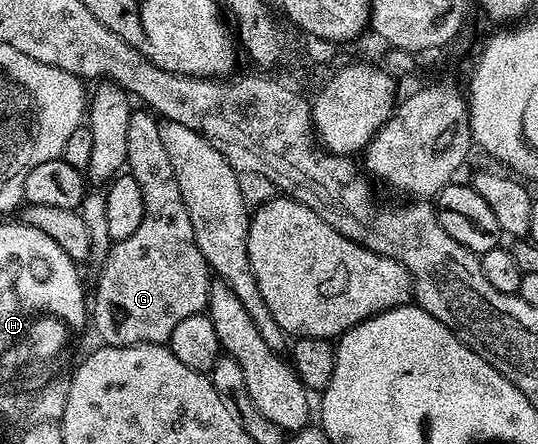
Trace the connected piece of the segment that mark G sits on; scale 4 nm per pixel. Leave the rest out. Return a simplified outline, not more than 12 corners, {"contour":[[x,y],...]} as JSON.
{"contour":[[159,118],[128,119],[144,219],[92,295],[107,345],[160,345],[212,274]]}

